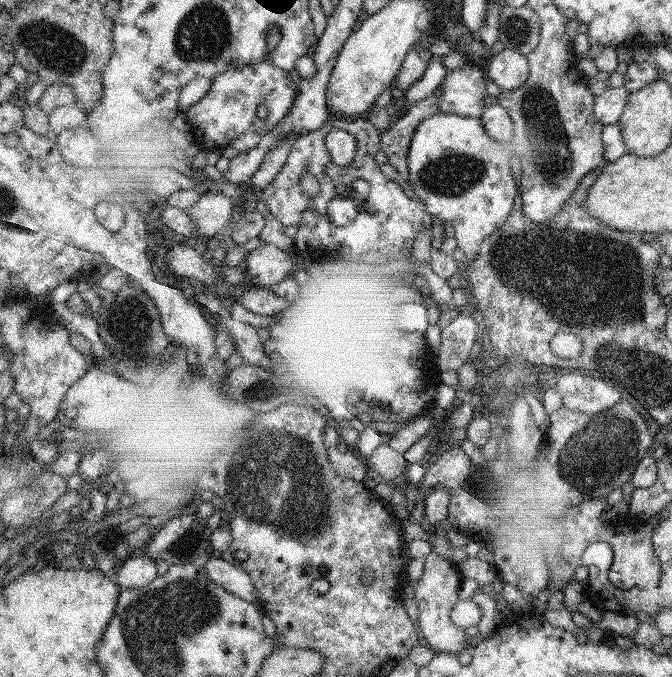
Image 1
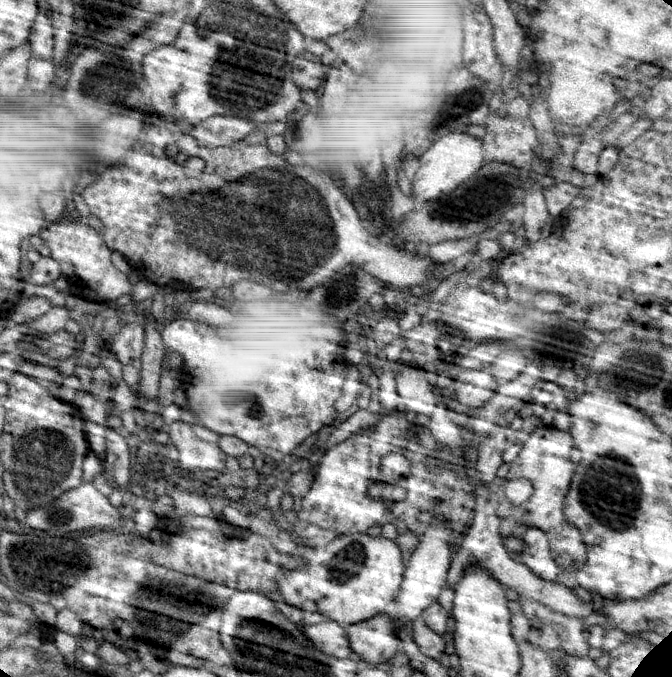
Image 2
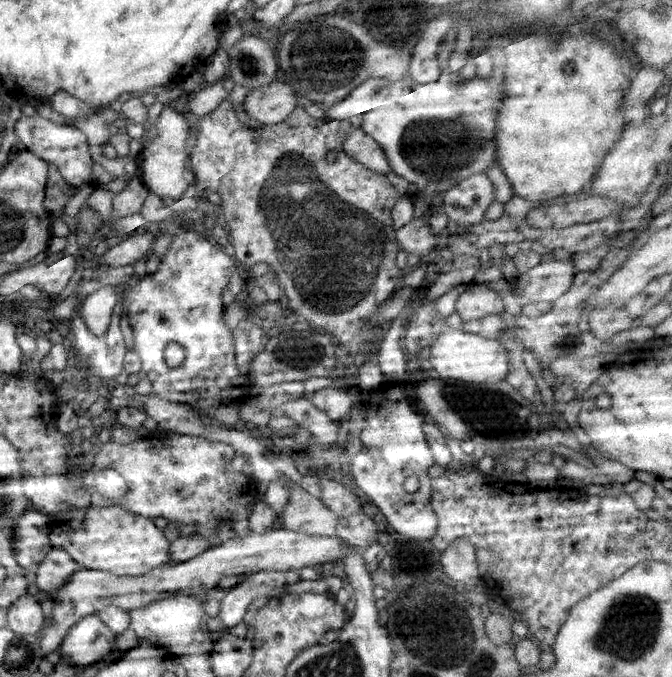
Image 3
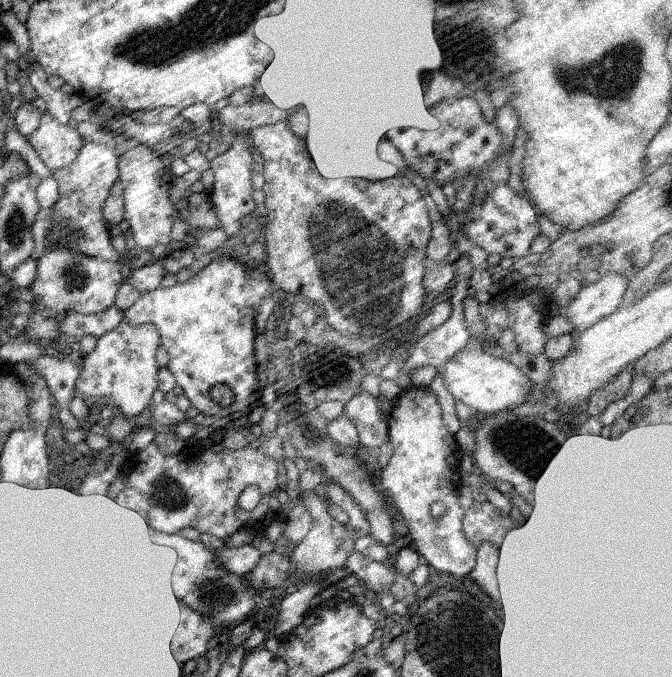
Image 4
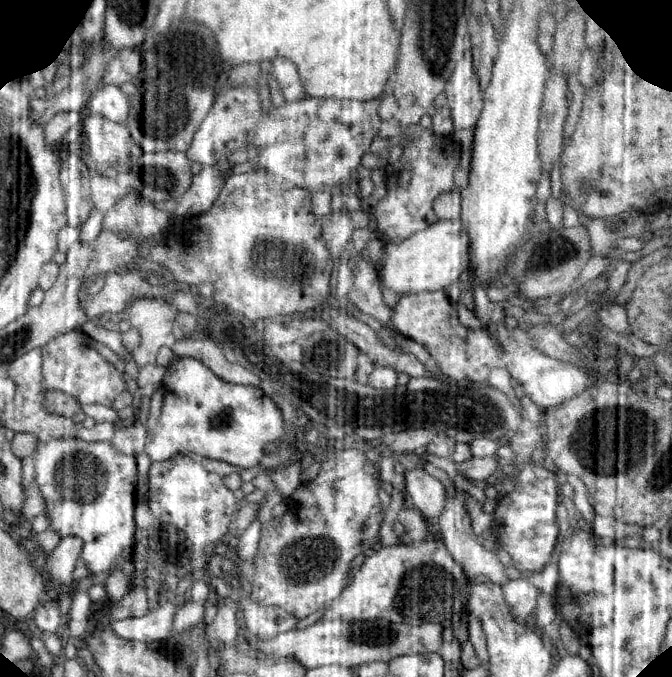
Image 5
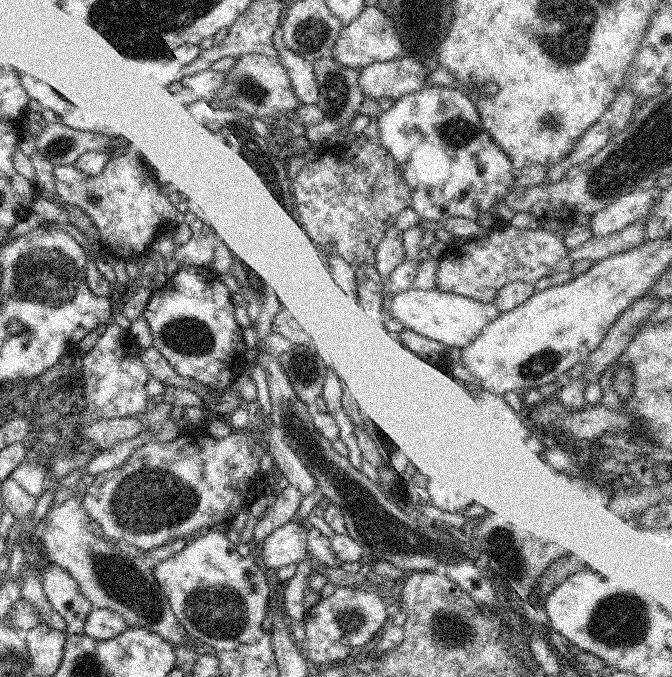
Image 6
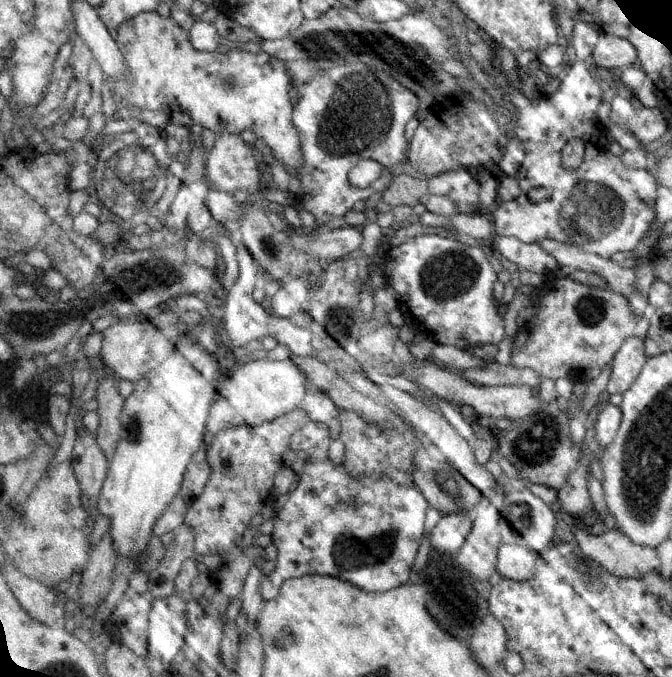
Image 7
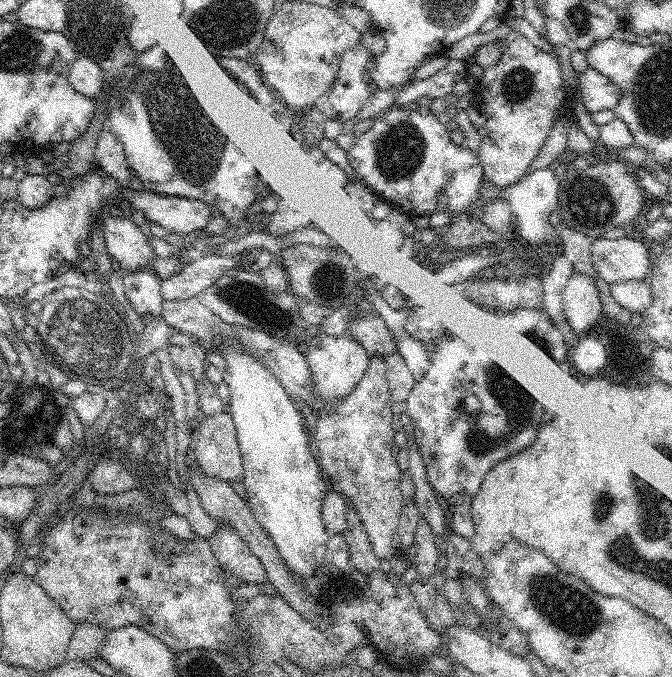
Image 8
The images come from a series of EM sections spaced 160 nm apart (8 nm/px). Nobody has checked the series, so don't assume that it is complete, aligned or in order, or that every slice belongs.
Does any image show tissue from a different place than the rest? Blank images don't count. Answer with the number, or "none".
none

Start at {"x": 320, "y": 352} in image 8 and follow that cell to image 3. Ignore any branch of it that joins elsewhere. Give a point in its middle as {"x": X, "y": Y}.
{"x": 458, "y": 356}

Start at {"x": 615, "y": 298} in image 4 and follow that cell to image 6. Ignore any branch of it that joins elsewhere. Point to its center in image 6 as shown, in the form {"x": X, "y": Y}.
{"x": 637, "y": 204}

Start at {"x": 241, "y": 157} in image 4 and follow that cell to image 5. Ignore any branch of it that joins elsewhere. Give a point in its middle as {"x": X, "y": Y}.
{"x": 153, "y": 318}

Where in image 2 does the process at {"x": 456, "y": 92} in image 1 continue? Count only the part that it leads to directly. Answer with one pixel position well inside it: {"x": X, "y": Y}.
{"x": 373, "y": 640}

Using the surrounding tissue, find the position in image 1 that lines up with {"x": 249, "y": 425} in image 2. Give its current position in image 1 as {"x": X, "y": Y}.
{"x": 416, "y": 343}

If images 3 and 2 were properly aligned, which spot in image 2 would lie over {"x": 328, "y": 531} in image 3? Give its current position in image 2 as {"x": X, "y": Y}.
{"x": 483, "y": 397}

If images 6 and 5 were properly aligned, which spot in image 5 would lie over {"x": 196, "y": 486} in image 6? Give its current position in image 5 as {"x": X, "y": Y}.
{"x": 326, "y": 528}

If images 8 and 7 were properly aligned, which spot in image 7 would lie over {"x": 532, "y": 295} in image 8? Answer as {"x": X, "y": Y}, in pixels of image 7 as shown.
{"x": 443, "y": 473}

